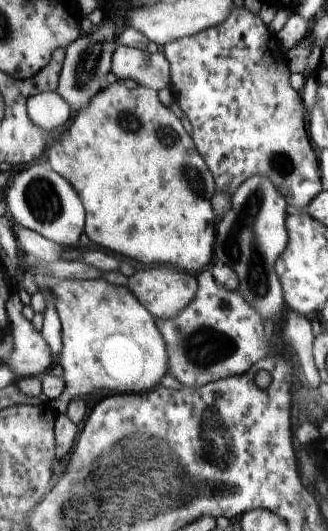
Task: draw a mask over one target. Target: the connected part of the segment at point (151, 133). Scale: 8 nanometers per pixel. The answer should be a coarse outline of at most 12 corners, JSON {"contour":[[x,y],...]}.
{"contour":[[105,83],[46,157],[86,235],[191,273],[214,178],[154,88]]}

